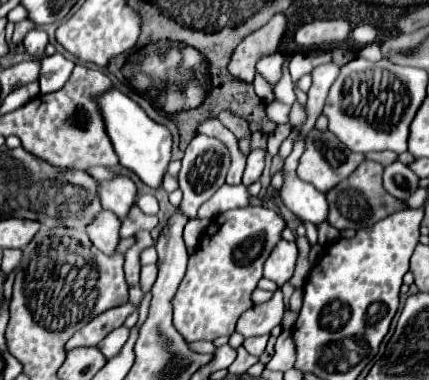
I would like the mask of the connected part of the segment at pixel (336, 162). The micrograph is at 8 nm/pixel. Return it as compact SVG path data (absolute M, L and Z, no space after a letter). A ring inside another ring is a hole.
M313 128L311 132L305 134L305 152L299 158L299 166L297 166L297 176L309 184L313 184L319 192L329 192L333 186L337 186L341 180L345 180L361 162L363 162L363 154L355 154L351 152L333 132L325 130L317 130Z

